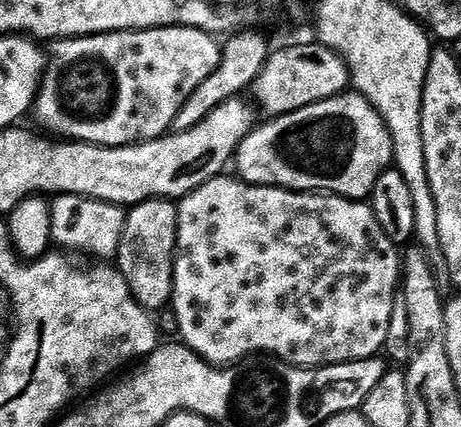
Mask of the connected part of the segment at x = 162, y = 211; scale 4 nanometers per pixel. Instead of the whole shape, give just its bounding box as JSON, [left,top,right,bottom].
[115,200,177,314]

